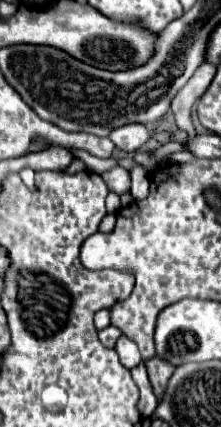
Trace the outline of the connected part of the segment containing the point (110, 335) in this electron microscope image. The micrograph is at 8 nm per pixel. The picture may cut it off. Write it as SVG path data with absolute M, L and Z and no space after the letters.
M108 326L108 328L104 328L104 330L100 330L98 332L98 338L100 338L100 342L104 344L104 346L108 346L108 348L114 348L114 344L116 344L116 340L122 336L122 332L120 332L120 328L116 328L116 326Z

